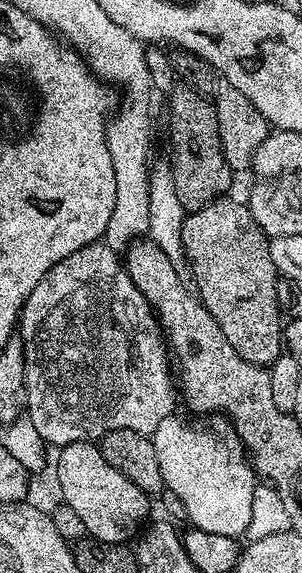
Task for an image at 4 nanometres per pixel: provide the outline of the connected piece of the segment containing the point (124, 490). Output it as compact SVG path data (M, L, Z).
M96 442L68 443L56 454L57 487L65 498L62 499L64 506L79 513L86 532L92 538L101 543L128 544L128 539L132 540L150 518L150 496L143 494L139 485L127 481L127 477L123 477L123 473L119 473L119 469L115 469L115 465L107 461L107 457L103 457Z

